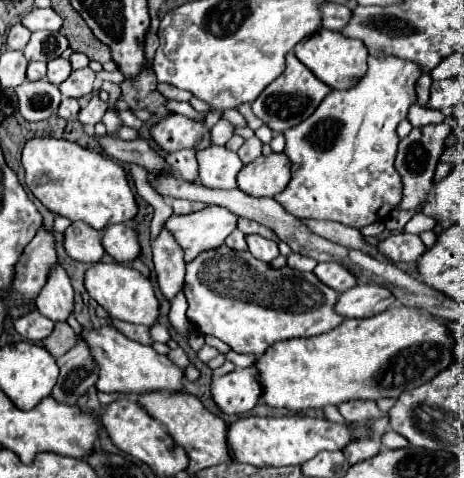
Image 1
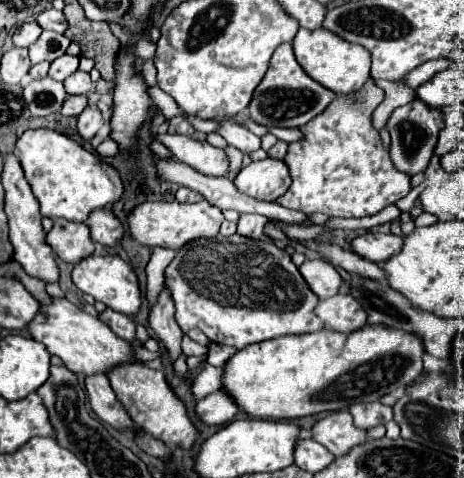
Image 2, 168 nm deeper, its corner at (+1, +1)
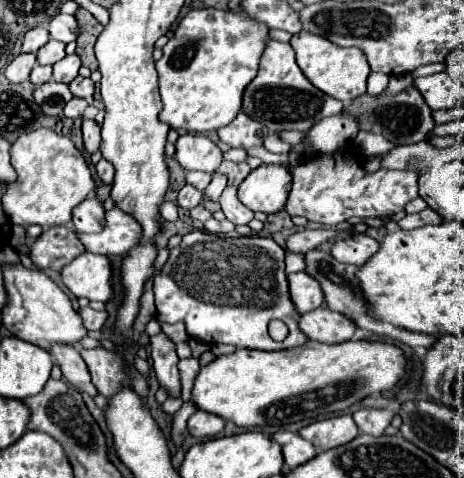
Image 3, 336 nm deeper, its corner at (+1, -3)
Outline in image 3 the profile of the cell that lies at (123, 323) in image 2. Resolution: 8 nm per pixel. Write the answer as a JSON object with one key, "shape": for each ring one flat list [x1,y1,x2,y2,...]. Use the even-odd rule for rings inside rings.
{"shape":[[80,307,78,315,82,317,82,323,88,331,100,331,106,321,106,311,94,311,90,307]]}

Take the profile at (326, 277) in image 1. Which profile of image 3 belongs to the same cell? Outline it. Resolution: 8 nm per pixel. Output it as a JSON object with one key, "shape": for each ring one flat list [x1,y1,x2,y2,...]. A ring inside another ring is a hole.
{"shape":[[304,271,290,273,288,287,290,287,290,299,300,315,318,309,322,305,322,291,318,283,314,283,314,279,310,279,310,275,306,275]]}

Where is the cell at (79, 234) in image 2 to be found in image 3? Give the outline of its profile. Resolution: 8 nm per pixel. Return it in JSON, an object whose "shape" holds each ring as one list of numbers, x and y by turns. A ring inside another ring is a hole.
{"shape":[[50,227,30,245,30,259,38,269,60,271,60,267,84,251,74,229]]}

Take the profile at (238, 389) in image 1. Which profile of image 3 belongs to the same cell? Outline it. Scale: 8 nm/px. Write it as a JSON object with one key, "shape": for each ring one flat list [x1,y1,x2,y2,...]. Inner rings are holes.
{"shape":[[196,411,190,419,188,419,188,431,192,437,196,439,204,439,204,437,214,437,224,429,224,419,214,417,210,413,204,411]]}

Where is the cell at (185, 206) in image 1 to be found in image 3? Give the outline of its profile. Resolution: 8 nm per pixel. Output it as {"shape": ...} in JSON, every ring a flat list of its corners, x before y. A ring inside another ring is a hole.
{"shape":[[184,185,184,187,180,189,180,193,178,193,178,205,184,207,184,209,196,207,196,205,200,203,200,199,202,199,202,191,198,191,198,189,192,187,192,185]]}

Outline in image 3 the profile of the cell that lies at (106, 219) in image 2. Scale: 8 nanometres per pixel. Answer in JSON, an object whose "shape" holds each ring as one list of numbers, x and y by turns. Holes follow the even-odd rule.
{"shape":[[86,197,82,203,78,203,72,211,72,223,76,231,82,233,96,233,102,229,104,219,104,207,98,197]]}

